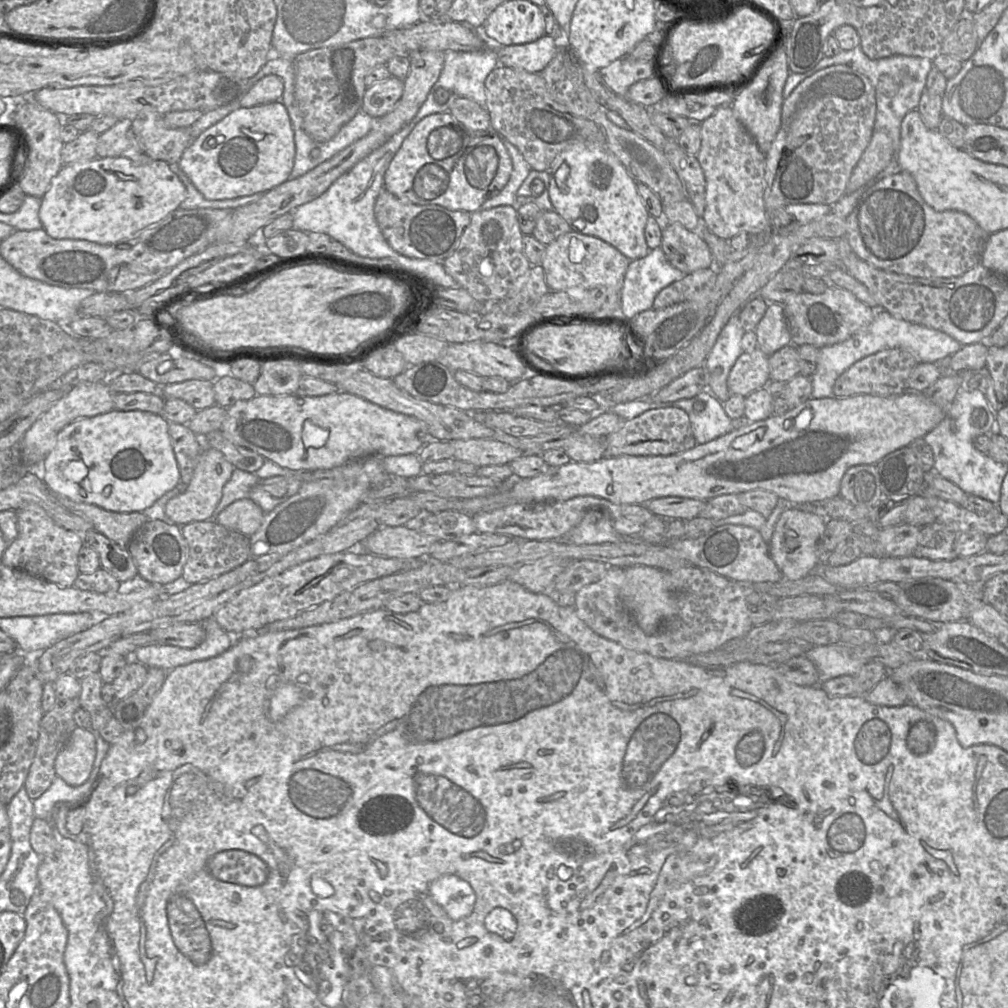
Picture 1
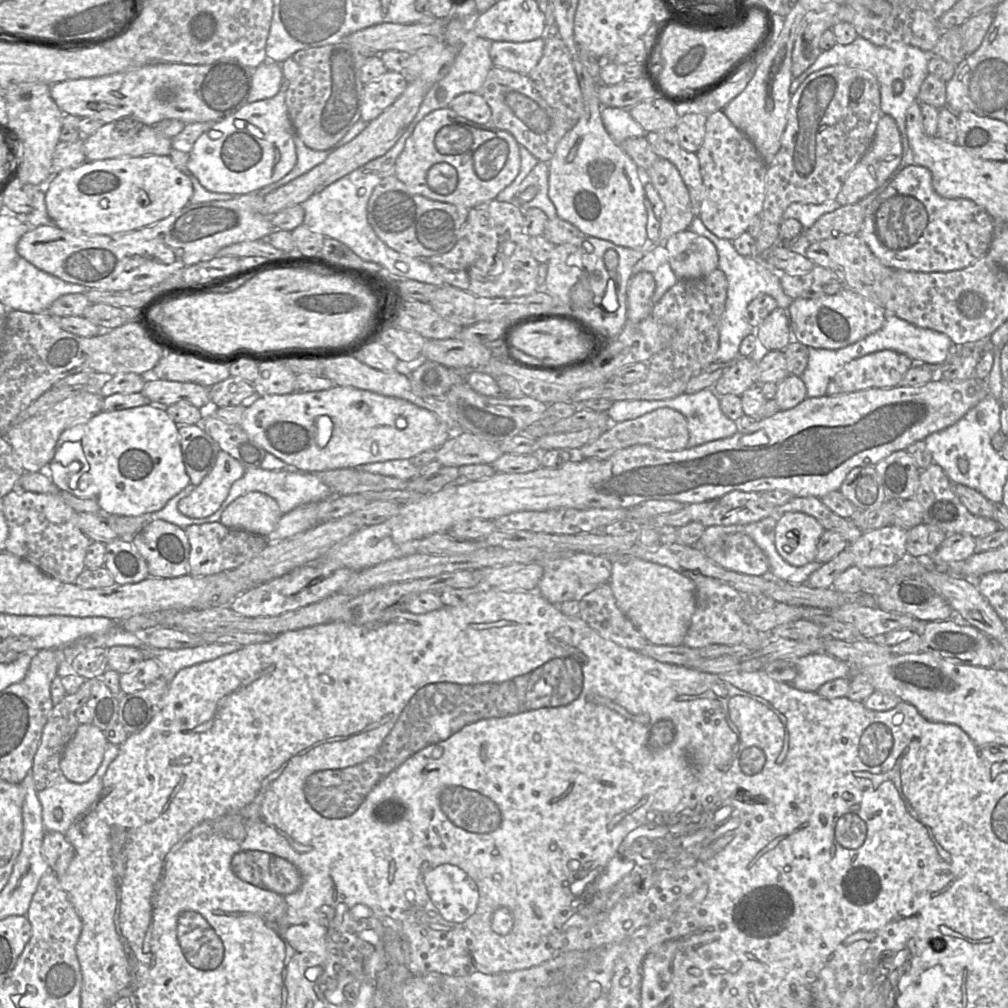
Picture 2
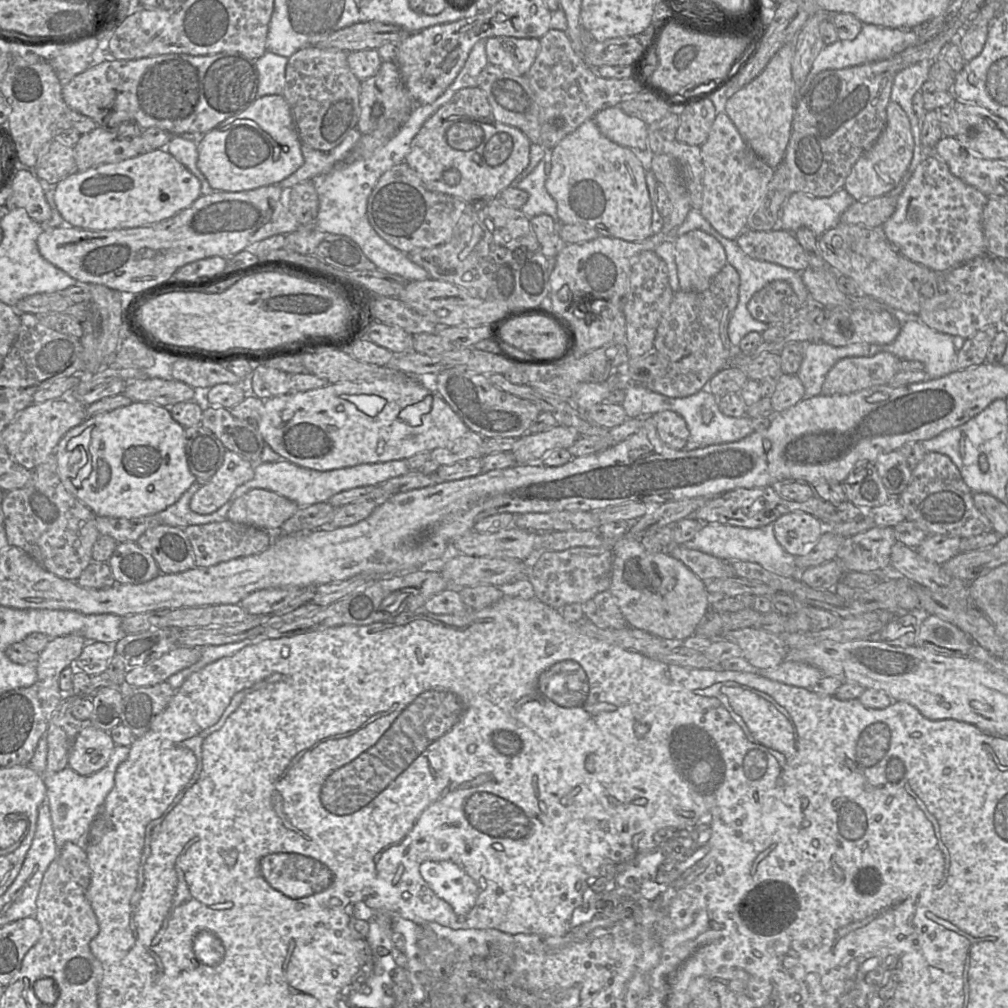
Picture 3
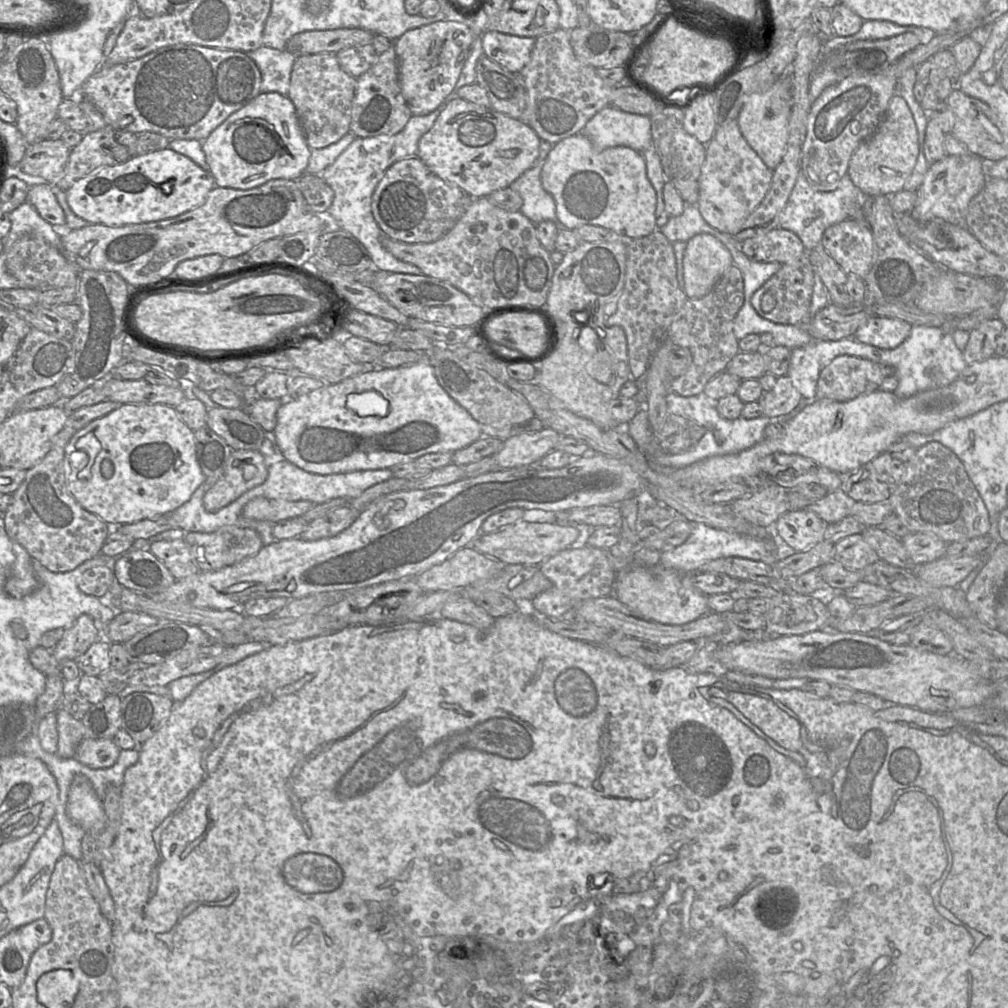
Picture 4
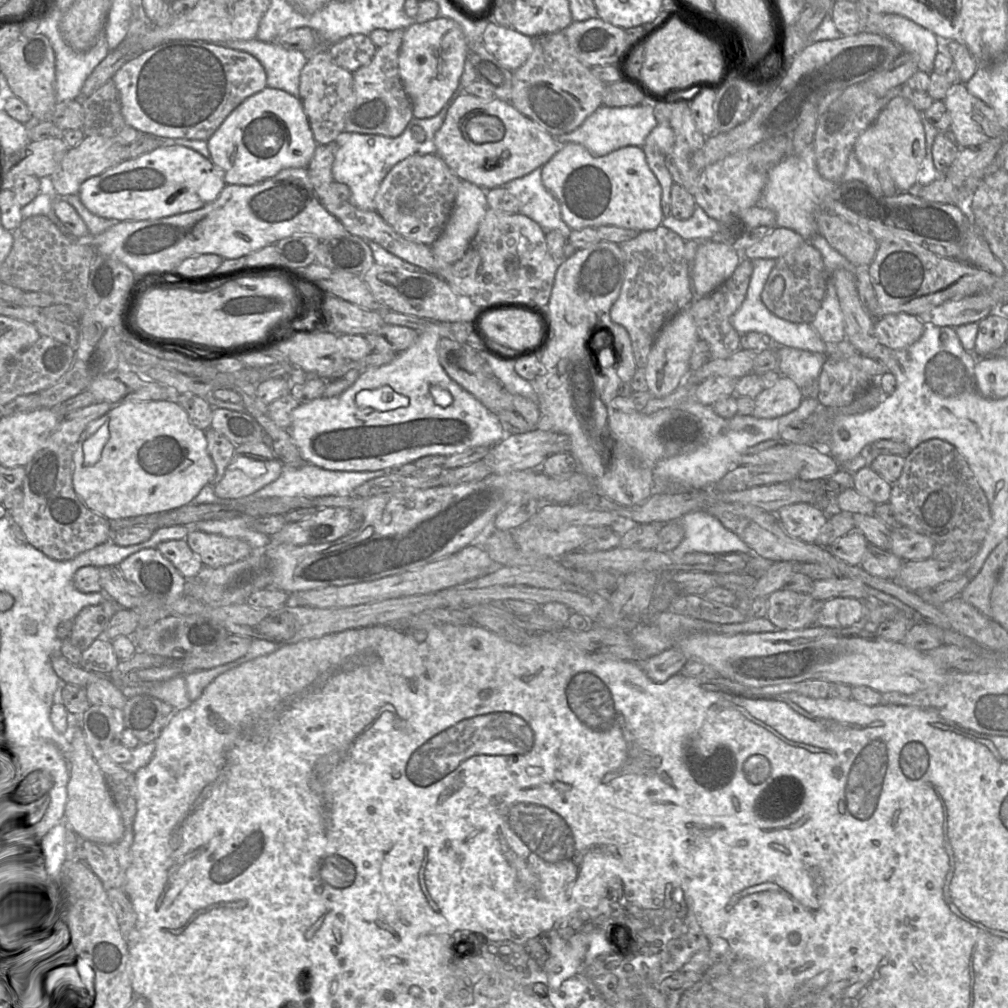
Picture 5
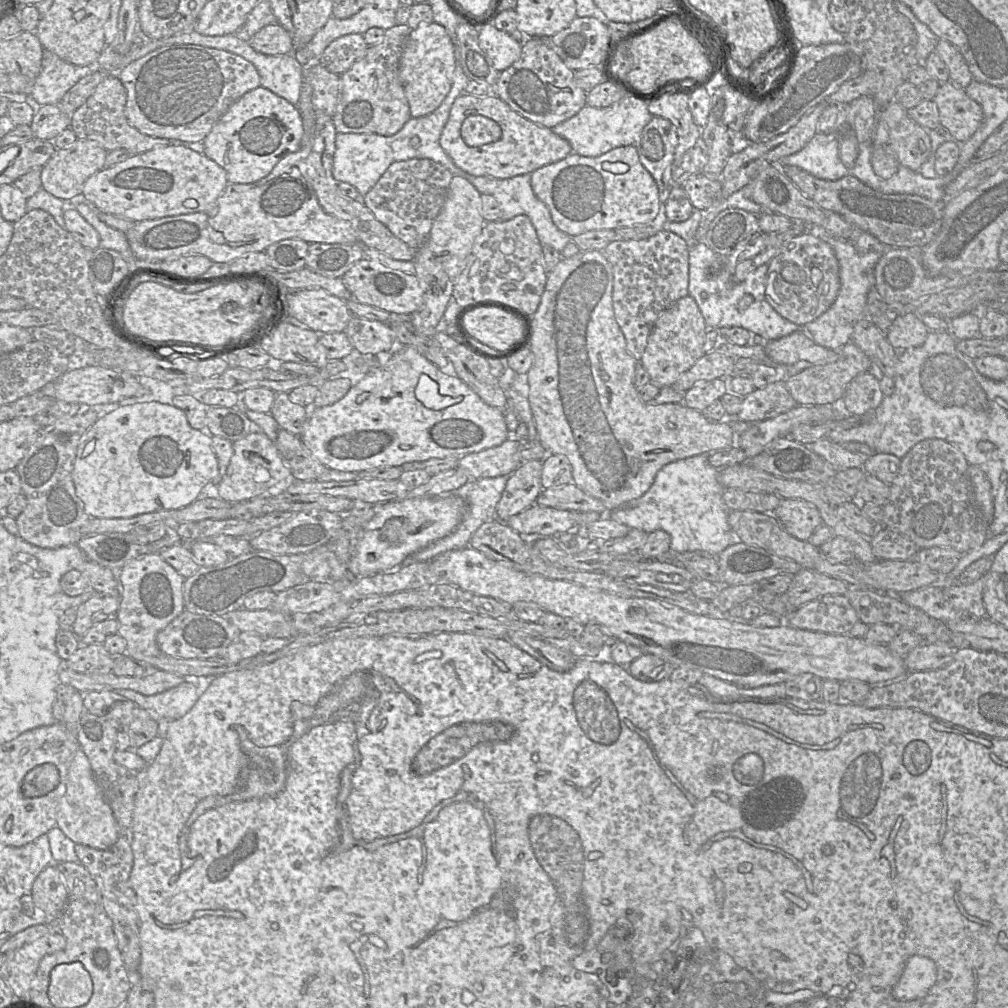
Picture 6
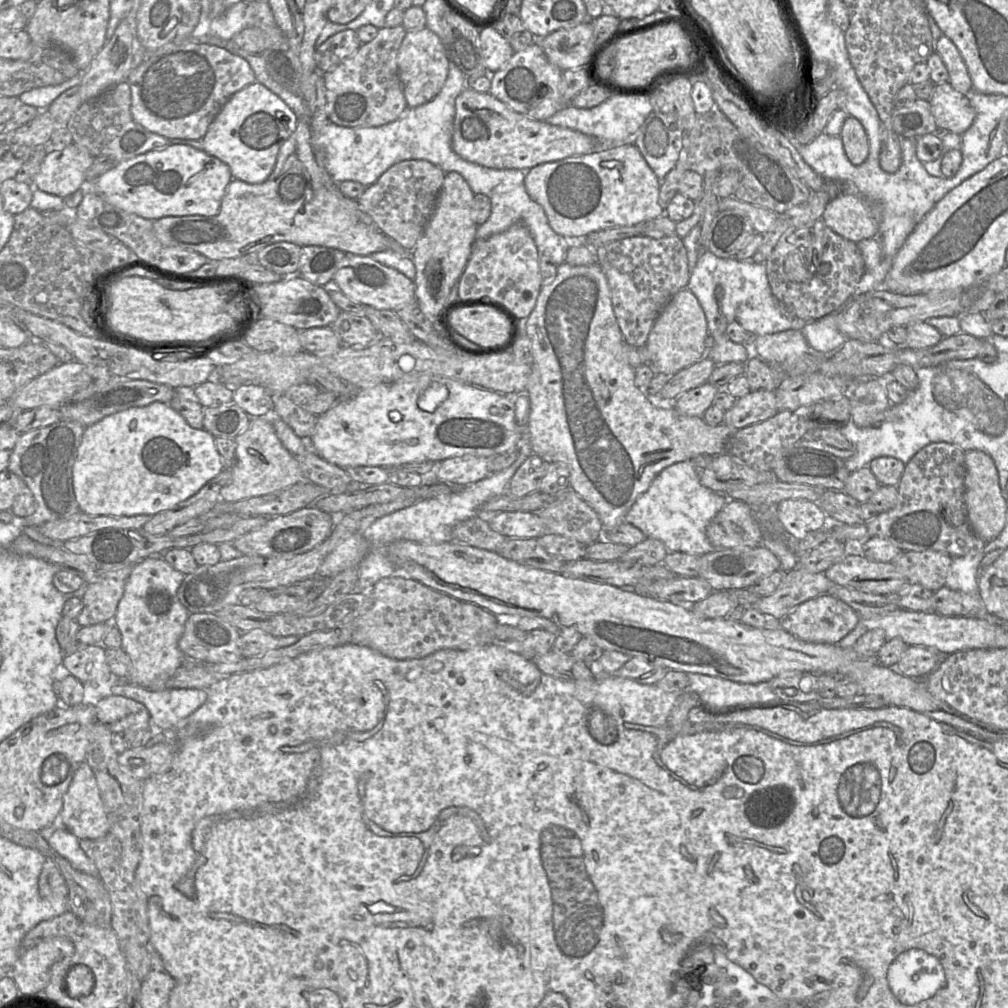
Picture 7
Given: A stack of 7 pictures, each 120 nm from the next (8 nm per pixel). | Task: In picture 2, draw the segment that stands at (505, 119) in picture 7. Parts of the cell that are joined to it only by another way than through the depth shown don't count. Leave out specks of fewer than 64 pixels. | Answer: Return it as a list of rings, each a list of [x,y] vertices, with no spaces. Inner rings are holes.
[[[450,107],[427,114],[405,142],[394,175],[415,194],[471,209],[491,201],[520,171],[519,144],[507,131],[459,116]]]

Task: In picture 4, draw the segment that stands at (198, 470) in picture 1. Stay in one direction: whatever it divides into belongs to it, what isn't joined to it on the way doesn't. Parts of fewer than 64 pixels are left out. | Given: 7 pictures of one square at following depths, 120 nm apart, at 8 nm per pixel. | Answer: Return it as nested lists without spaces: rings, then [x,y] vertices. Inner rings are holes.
[[[232,450],[219,480],[203,496],[204,508],[216,512],[235,501],[246,491],[261,485],[268,476],[268,465],[259,450]]]

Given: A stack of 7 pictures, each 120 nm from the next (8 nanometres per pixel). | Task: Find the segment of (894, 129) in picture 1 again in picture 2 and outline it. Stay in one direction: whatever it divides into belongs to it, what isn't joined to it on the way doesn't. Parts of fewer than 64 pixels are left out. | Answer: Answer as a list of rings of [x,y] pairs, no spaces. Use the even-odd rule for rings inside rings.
[[[858,35],[850,44],[842,45],[836,43],[830,50],[822,51],[817,60],[800,76],[793,78],[790,84],[789,93],[792,96],[810,74],[834,65],[845,65],[852,68],[867,70],[877,78],[880,86],[881,111],[883,114],[889,115],[895,120],[901,135],[903,154],[899,166],[893,171],[889,178],[874,192],[858,202],[863,207],[867,207],[881,192],[883,192],[905,167],[910,163],[912,163],[912,165],[914,164],[913,151],[909,146],[906,132],[906,112],[911,104],[918,100],[921,85],[929,75],[928,63],[932,56],[935,56],[932,52],[925,52],[917,47],[902,42],[893,42],[887,46],[876,46]],[[895,81],[901,81],[904,84],[903,91],[900,94],[894,92],[893,84]]]

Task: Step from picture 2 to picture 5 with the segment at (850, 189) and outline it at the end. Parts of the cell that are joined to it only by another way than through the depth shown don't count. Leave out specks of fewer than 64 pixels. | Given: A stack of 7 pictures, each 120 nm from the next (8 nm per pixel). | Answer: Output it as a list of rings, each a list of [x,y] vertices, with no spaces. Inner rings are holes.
[[[902,95],[890,100],[876,120],[858,137],[854,154],[862,166],[876,172],[886,170],[899,192],[913,192],[917,174],[926,155],[921,113]]]

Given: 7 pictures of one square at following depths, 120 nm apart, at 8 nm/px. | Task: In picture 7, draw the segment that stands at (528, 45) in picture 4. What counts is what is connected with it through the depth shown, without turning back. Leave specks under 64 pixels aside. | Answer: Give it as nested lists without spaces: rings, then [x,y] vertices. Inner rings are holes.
[[[493,27],[480,30],[479,39],[483,63],[488,73],[501,69],[514,54],[510,43]]]

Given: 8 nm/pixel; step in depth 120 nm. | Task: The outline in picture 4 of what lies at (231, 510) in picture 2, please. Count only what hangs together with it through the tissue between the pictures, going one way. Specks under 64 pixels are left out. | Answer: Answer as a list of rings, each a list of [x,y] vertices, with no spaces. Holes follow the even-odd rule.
[[[257,496],[245,504],[242,515],[248,519],[277,523],[298,516],[302,517],[314,506],[314,503],[307,500],[286,501]]]

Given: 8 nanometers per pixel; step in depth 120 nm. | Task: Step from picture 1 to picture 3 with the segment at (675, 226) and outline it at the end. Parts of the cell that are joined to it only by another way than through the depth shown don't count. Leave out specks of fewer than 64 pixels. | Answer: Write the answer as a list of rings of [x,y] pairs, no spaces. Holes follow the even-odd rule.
[[[692,230],[676,238],[674,255],[680,290],[702,292],[727,264],[725,249],[712,235]]]

